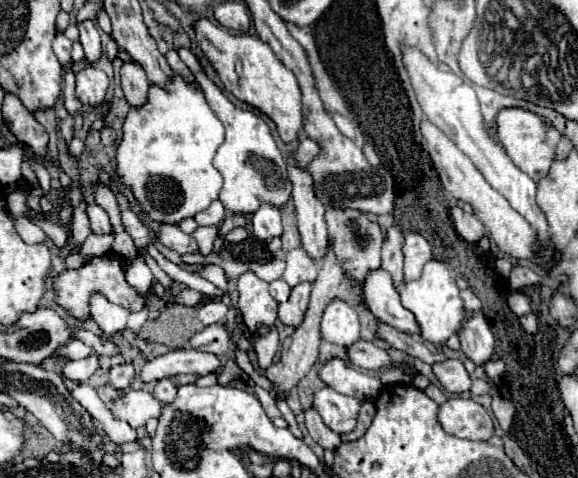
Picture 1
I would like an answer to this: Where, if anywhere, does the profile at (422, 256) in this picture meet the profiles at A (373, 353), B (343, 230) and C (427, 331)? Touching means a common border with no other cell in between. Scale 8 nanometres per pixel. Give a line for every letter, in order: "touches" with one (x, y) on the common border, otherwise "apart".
A: apart
B: apart
C: touches (420, 274)

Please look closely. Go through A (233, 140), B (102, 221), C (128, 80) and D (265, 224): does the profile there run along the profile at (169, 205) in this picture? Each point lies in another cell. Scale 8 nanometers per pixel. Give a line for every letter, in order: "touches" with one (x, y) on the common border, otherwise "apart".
A: touches (220, 144)
B: apart
C: touches (143, 101)
D: apart

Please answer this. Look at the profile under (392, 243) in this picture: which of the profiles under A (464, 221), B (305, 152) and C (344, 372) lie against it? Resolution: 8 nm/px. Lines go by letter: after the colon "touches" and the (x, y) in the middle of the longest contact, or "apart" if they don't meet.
A: apart
B: apart
C: apart

